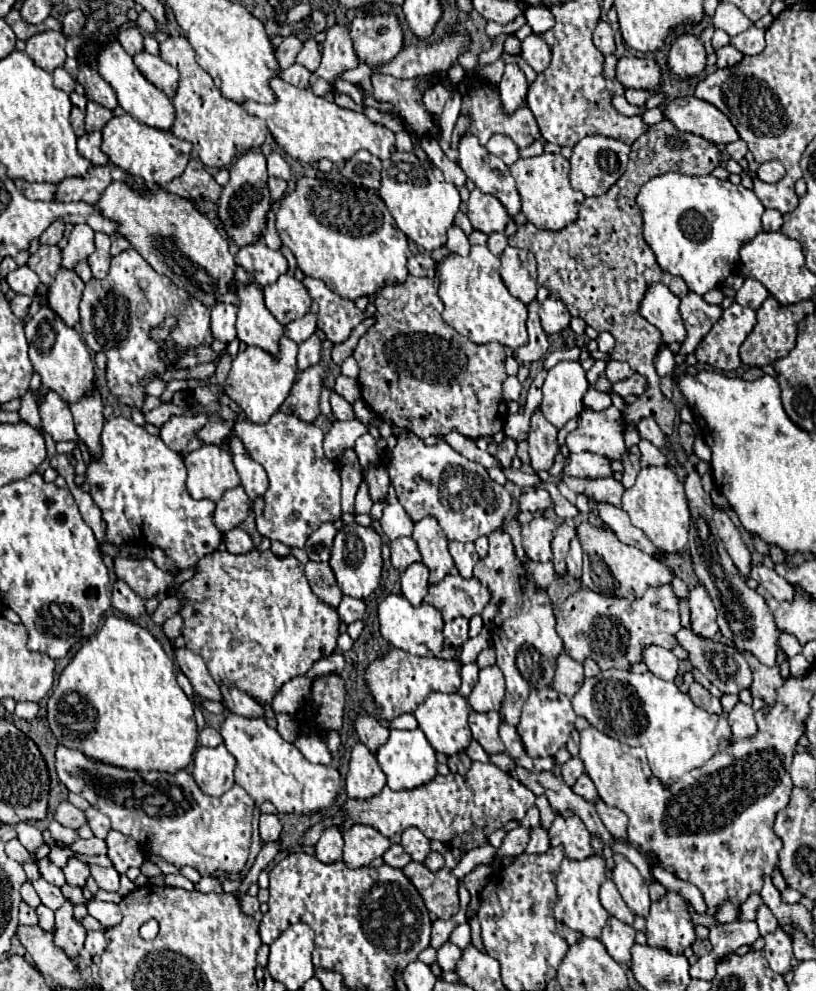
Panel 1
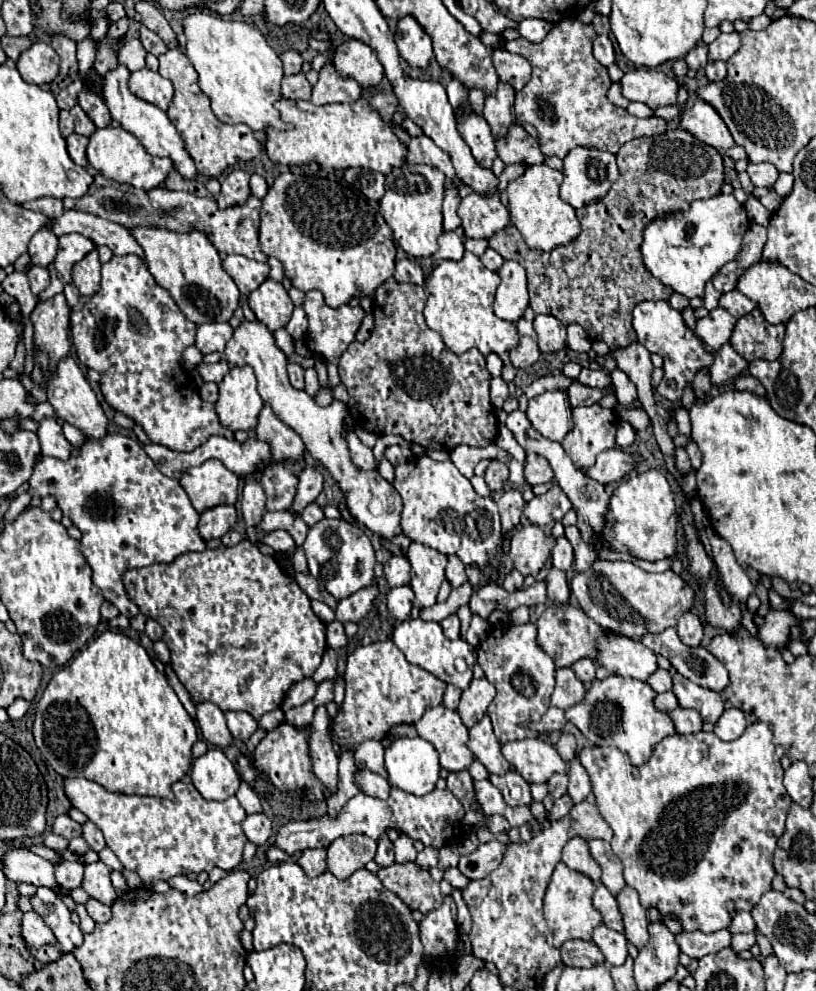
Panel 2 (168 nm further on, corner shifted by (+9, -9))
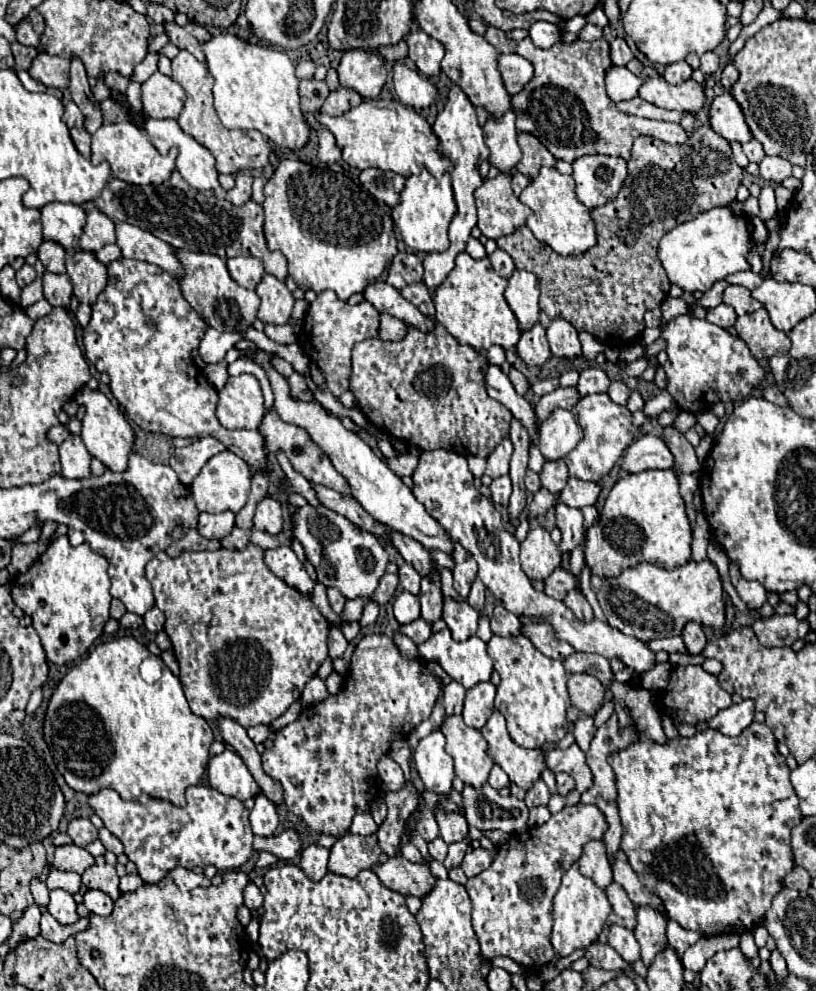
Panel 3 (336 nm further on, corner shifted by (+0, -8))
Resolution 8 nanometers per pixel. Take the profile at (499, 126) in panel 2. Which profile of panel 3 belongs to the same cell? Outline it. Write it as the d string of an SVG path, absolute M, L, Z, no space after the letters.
M508 110L508 114L504 114L504 118L500 122L488 118L484 130L484 142L490 150L490 158L488 162L492 166L496 166L502 174L512 176L512 170L516 168L516 164L522 158L520 146L516 142L516 114L512 110Z

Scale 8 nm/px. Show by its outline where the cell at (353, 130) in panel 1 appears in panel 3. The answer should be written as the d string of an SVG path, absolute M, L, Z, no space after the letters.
M362 100L360 106L338 118L324 116L320 112L314 116L320 124L330 128L338 146L342 148L342 158L354 168L380 168L402 174L406 178L420 174L422 168L440 178L444 172L452 172L454 168L454 162L438 152L438 136L434 134L428 120L398 100Z

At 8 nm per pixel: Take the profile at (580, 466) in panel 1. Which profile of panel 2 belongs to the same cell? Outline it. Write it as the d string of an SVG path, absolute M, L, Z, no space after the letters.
M613 447L613 449L603 451L597 457L595 465L585 471L585 475L603 485L615 483L615 481L621 481L621 477L633 467L635 461L637 461L637 457L631 457L631 455L623 453L619 447Z

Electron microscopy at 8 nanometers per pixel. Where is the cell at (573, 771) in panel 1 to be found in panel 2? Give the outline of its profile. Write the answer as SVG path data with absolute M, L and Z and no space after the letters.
M555 773L555 775L547 781L547 785L549 785L549 793L551 793L555 799L563 797L563 795L567 793L567 783L569 783L567 773Z

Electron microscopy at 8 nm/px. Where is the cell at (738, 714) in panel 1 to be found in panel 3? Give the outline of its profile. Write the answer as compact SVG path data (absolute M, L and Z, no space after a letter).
M742 700L740 704L732 704L730 708L720 710L708 726L726 734L726 736L736 736L740 734L750 722L754 720L754 700Z

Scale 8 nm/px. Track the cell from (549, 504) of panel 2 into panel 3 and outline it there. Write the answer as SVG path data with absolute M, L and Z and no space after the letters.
M570 478L566 488L560 492L558 500L568 506L584 508L588 504L596 504L600 490L602 490L602 486L598 482L584 482L580 478Z

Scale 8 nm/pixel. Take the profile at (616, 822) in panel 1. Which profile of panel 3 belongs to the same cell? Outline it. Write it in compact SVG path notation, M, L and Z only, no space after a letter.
M576 804L552 814L546 824L510 836L508 842L498 846L492 864L466 882L474 906L472 926L484 958L508 956L530 974L538 974L544 964L558 960L550 944L552 898L562 874L580 858L584 844L602 840L606 828L604 816L596 806Z

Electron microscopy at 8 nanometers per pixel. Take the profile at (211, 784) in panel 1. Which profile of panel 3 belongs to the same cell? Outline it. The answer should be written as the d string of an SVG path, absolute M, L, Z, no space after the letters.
M230 748L210 758L208 780L214 790L238 800L248 800L260 792L242 758Z

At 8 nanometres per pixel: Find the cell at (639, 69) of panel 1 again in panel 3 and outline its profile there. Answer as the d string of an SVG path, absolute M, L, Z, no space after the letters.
M662 76L648 78L640 88L640 98L666 110L680 110L692 114L702 110L706 102L704 88L698 82L686 80L678 86L668 86L668 82L664 82Z

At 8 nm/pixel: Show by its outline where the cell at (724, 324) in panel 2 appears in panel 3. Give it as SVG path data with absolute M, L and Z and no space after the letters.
M718 304L716 308L708 310L706 320L712 322L712 324L716 324L716 326L722 326L722 328L728 330L728 328L732 328L734 322L736 322L736 312L734 312L732 306L728 306L728 304Z

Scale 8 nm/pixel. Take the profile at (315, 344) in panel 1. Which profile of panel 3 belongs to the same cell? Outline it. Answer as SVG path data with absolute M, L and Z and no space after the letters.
M294 372L294 374L288 378L288 386L290 386L290 396L292 396L294 400L302 400L302 402L312 402L312 400L314 400L314 398L312 398L312 392L308 390L304 378L302 378L298 372Z

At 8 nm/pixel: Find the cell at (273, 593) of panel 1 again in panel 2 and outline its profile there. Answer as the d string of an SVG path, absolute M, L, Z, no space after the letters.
M249 539L241 541L239 545L233 547L225 547L221 545L219 549L207 549L203 553L191 553L191 555L179 555L179 559L175 559L175 563L171 563L171 567L161 565L161 563L153 563L149 567L141 567L141 569L129 569L123 573L123 583L125 583L125 593L127 597L139 607L139 611L149 617L155 619L157 623L163 625L165 629L165 637L163 641L167 643L169 651L171 651L171 667L177 673L177 677L181 679L181 683L187 687L187 691L191 693L193 703L199 701L213 701L221 711L247 711L249 715L253 715L255 719L261 719L261 715L277 709L287 693L287 689L291 687L291 683L297 683L301 679L307 679L315 673L315 669L321 663L323 653L327 651L327 641L325 641L325 623L313 613L311 609L311 599L301 591L301 587L283 571L283 567L275 561L275 557L271 555L263 555L259 551L257 545L253 545Z

